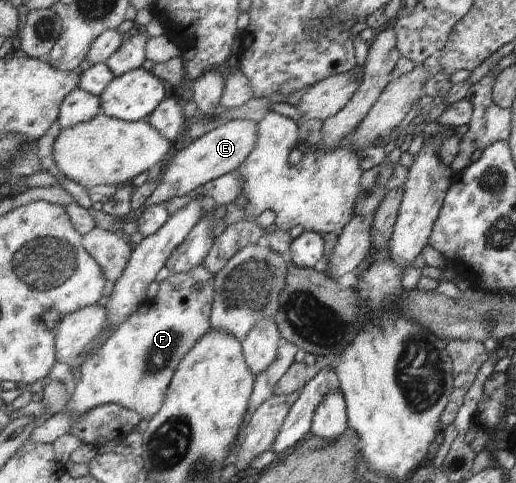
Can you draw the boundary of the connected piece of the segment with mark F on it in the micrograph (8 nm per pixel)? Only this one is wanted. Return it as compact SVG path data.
M198 265L188 272L170 273L159 283L159 290L151 300L143 301L140 308L130 315L107 338L100 350L82 364L81 377L65 411L52 415L48 420L41 420L35 428L30 441L52 444L60 436L70 433L78 418L88 414L93 408L116 403L124 408L138 412L142 418L149 422L162 410L166 395L169 392L170 383L173 382L177 368L189 354L192 347L213 328L211 316L213 314L213 302L216 296L215 274L204 265Z

